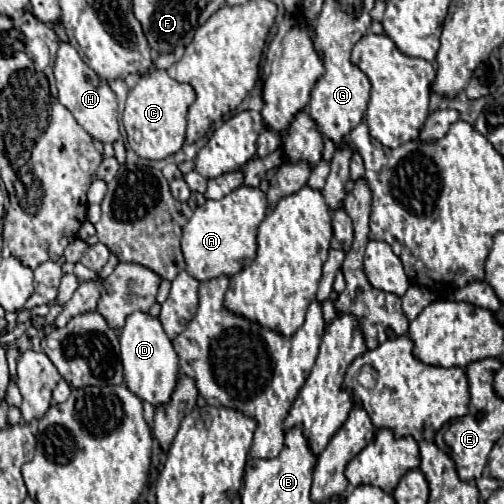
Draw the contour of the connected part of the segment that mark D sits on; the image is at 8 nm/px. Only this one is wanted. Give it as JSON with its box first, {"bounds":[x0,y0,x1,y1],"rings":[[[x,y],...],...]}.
{"bounds":[120,312,180,408],"rings":[[[134,312],[126,318],[126,324],[120,332],[122,346],[122,366],[124,366],[124,382],[132,394],[136,394],[142,402],[150,402],[154,408],[170,402],[180,374],[178,354],[166,336],[160,320],[152,318],[144,312]]]}

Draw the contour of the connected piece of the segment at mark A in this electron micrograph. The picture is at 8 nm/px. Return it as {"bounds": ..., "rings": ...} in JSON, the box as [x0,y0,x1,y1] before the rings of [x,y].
{"bounds":[182,186,268,282],"rings":[[[240,186],[220,200],[206,200],[202,206],[198,206],[194,210],[194,216],[182,228],[182,252],[186,258],[186,272],[192,278],[196,278],[198,282],[216,278],[220,274],[232,276],[232,274],[240,272],[244,266],[248,266],[256,258],[258,226],[266,218],[266,212],[268,212],[266,194],[260,188],[252,188],[252,186]]]}

